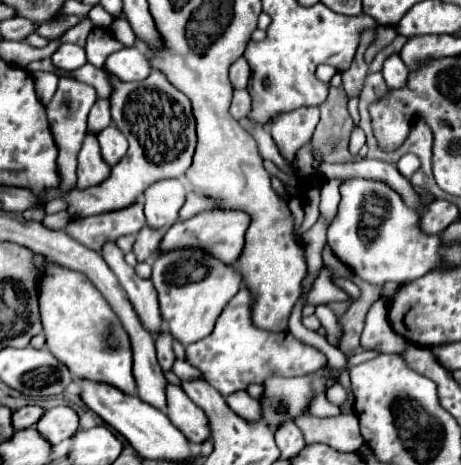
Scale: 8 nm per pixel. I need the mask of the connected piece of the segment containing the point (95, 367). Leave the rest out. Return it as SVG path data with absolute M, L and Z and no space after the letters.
M54 263L42 265L42 277L38 279L38 307L46 347L70 369L72 375L104 381L124 393L136 395L130 339L118 315L114 315L112 307L86 275Z

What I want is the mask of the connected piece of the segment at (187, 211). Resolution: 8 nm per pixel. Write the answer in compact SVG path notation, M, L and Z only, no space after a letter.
M188 195L188 199L186 199L186 203L184 203L184 207L180 209L180 217L182 219L190 219L190 217L194 217L194 215L198 215L198 213L202 213L202 211L206 211L206 209L214 209L214 201L210 199L210 197L204 197L204 195Z

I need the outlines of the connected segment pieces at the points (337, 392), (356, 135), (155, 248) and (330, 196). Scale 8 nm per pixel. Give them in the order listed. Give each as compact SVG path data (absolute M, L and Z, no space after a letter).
M336 383L328 389L326 395L331 403L338 403L338 406L341 406L349 397L349 392Z
M356 127L354 131L352 131L352 137L350 137L350 153L352 155L358 155L358 151L360 151L360 147L366 143L366 135L364 135L364 131L360 129L360 127Z
M142 229L138 235L136 235L136 245L134 245L134 253L138 257L140 263L144 261L152 261L158 253L160 253L160 243L164 239L164 235L168 229Z
M332 179L332 181L326 181L324 187L322 187L322 199L320 199L320 215L326 217L326 221L330 223L336 215L336 207L340 203L340 179Z

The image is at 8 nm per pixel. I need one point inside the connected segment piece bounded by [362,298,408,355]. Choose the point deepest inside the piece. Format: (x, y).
(377, 336)

